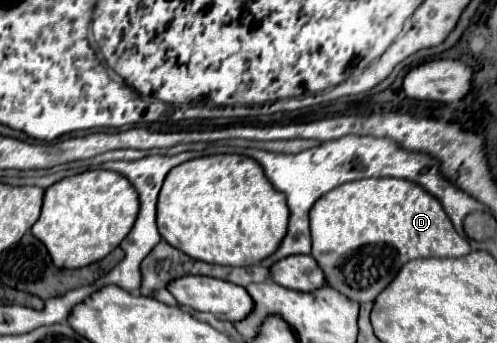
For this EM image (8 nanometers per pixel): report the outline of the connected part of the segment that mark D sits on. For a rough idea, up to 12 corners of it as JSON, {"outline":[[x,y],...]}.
{"outline":[[363,178],[309,212],[325,284],[357,304],[415,258],[465,256],[435,196]]}

